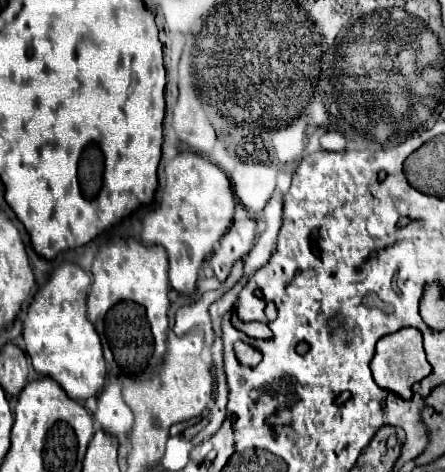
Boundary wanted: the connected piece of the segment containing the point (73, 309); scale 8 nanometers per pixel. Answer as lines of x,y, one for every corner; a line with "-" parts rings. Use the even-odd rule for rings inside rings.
63,262
35,294
27,312
23,340
35,372
53,378
71,400
85,402
105,384
105,360
101,342
87,318
87,292
91,276
73,262

